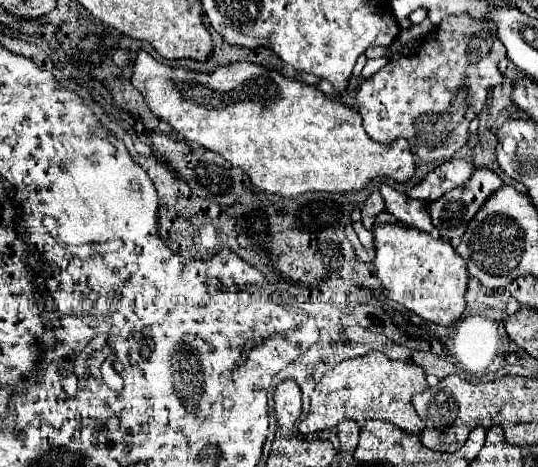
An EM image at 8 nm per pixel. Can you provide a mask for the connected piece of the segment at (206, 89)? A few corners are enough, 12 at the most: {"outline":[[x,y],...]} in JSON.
{"outline":[[140,49],[130,81],[266,193],[404,183],[402,137],[312,85]]}

